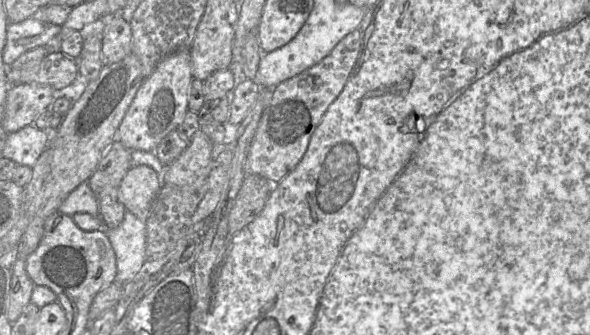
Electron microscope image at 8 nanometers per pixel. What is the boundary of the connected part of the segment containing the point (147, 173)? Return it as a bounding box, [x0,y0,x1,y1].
[118,166,162,221]

